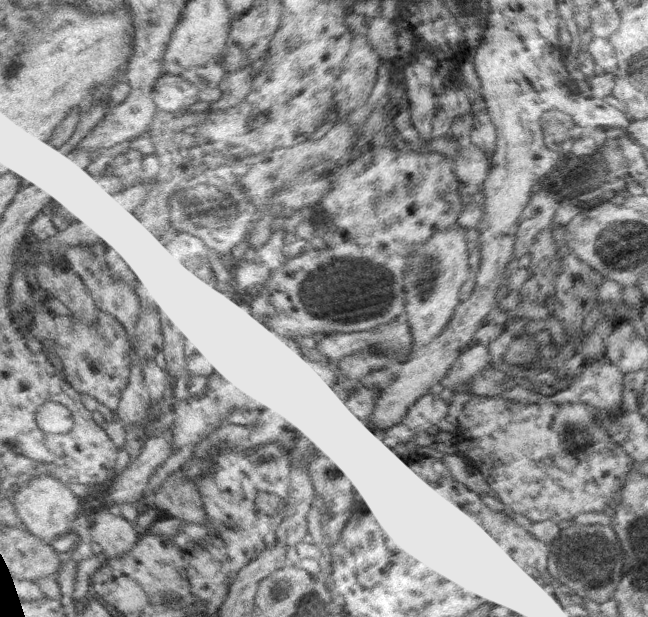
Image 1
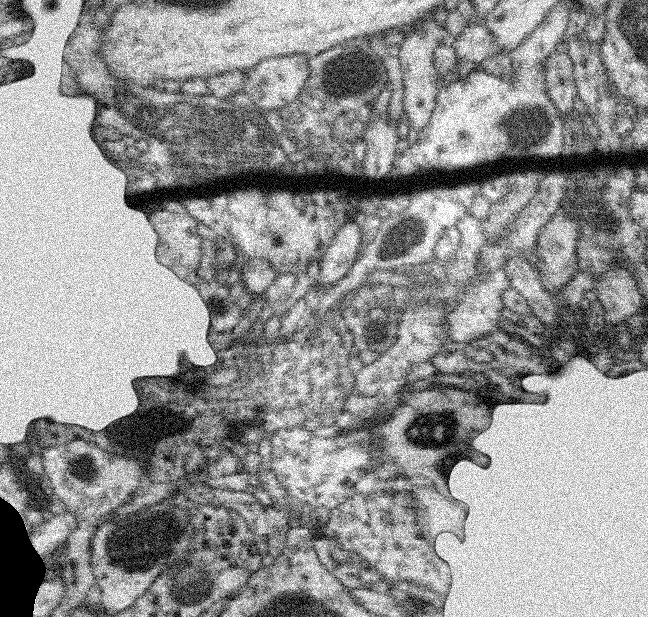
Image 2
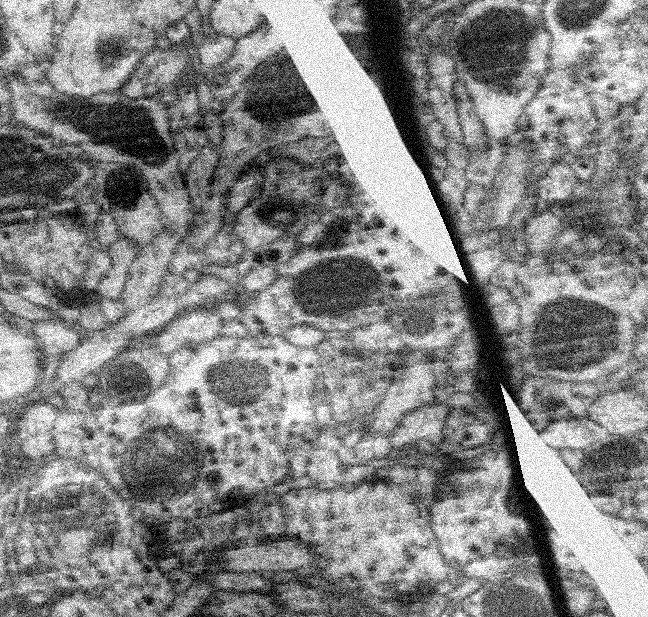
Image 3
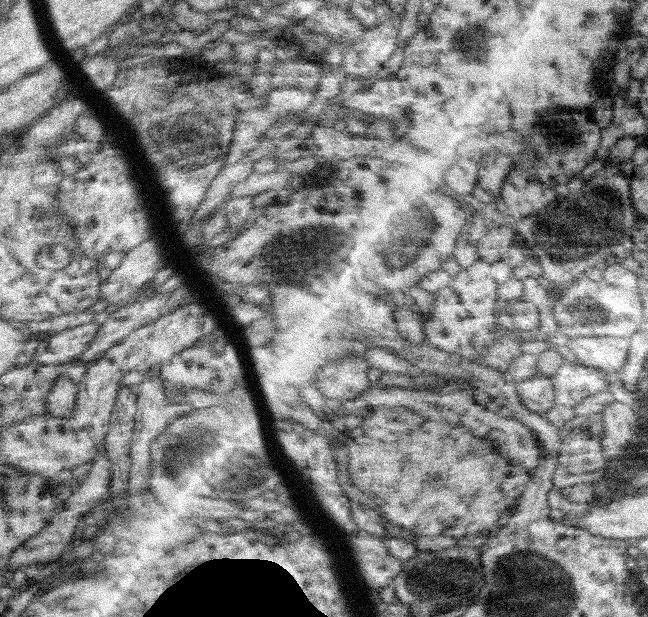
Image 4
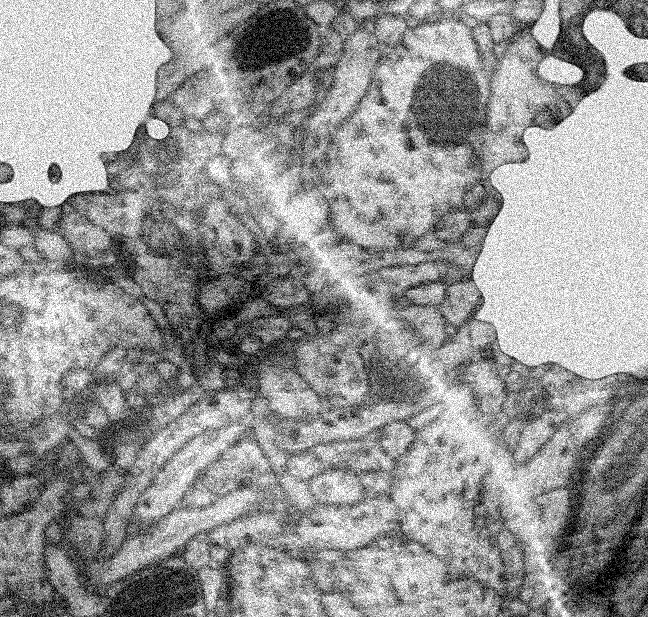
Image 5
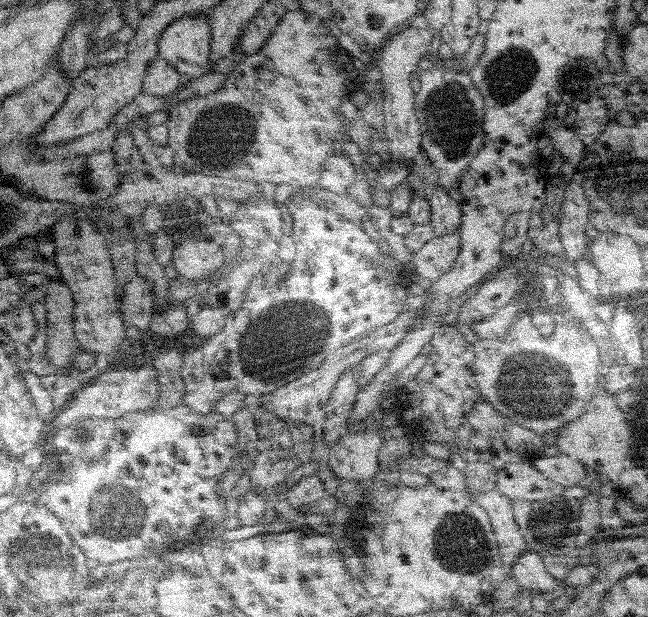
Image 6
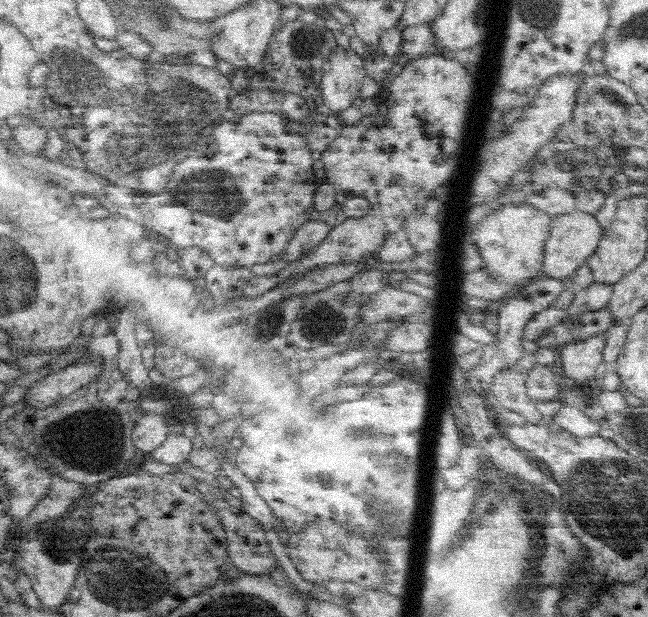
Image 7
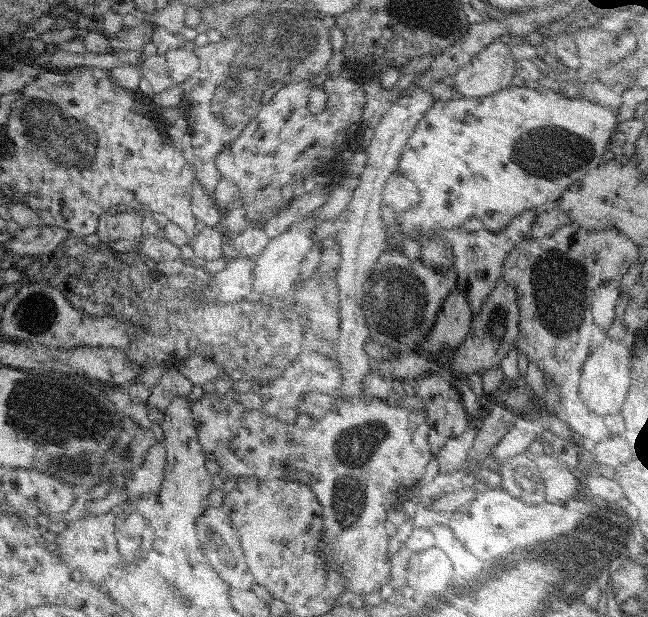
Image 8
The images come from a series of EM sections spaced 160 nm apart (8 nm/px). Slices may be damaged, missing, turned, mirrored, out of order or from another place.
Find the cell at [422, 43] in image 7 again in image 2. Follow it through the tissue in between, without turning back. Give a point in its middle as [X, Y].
[476, 42]

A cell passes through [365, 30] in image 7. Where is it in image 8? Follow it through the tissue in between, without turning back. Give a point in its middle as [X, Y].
[491, 74]

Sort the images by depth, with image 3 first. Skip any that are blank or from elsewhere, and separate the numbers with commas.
3, 6, 1, 4, 5, 8, 2, 7

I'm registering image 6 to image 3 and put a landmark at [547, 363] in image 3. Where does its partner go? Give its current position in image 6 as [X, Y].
[504, 409]

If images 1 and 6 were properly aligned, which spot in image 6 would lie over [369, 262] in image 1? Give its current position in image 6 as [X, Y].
[318, 313]

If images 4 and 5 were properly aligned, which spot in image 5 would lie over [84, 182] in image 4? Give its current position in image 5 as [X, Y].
[30, 297]

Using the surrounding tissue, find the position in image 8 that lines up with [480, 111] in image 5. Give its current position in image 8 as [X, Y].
[575, 169]

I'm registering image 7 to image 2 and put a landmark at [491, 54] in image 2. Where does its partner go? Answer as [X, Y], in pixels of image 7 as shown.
[451, 38]

